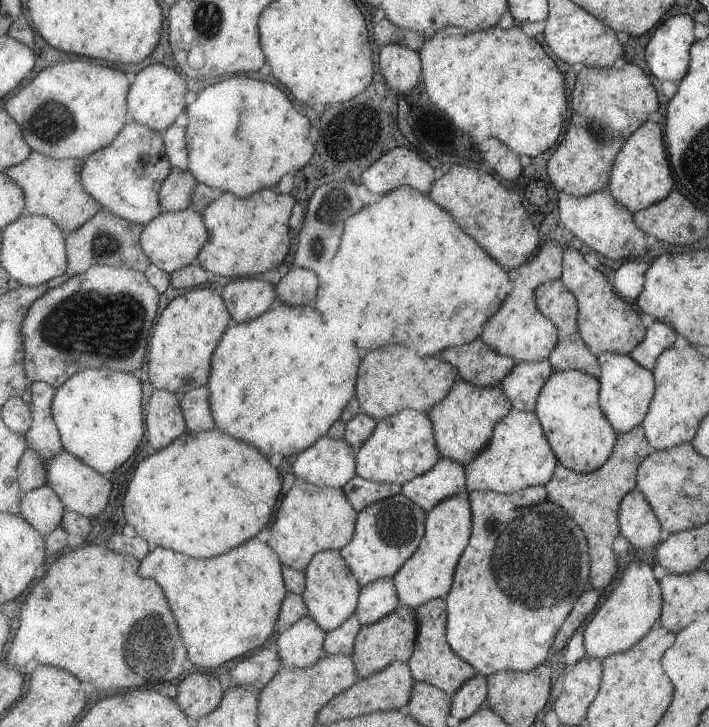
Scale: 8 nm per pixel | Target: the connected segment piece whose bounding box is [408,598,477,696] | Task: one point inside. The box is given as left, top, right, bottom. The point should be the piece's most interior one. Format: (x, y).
(435, 663)

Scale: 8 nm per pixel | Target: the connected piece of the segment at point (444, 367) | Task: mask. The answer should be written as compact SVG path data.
M387 346L369 352L361 364L356 396L363 412L384 419L404 408L428 412L448 395L455 380L455 367L433 356L421 356L405 346Z

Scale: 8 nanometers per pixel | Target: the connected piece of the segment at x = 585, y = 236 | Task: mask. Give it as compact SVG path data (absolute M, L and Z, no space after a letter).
M605 189L587 196L576 197L566 192L557 193L558 224L574 238L585 242L593 251L607 258L637 258L643 256L649 246L645 244L646 234L635 226L632 213L619 204Z

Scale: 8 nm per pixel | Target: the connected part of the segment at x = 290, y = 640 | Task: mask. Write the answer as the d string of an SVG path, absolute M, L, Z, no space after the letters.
M304 616L278 636L275 648L283 662L299 668L312 668L326 656L327 632L313 620Z

